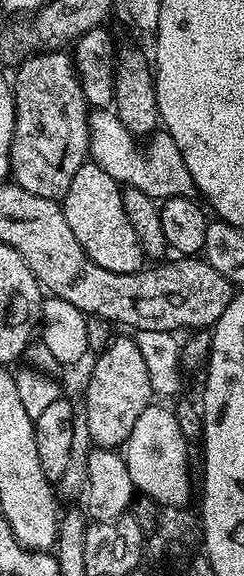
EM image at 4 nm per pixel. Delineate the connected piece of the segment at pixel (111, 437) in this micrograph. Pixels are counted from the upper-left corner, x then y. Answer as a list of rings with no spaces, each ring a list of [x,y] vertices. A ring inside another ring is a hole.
[[[112,336],[102,353],[94,358],[91,378],[87,381],[87,398],[83,405],[92,442],[100,449],[118,450],[129,439],[130,431],[141,411],[152,404],[153,394],[148,368],[138,350],[134,336]]]

